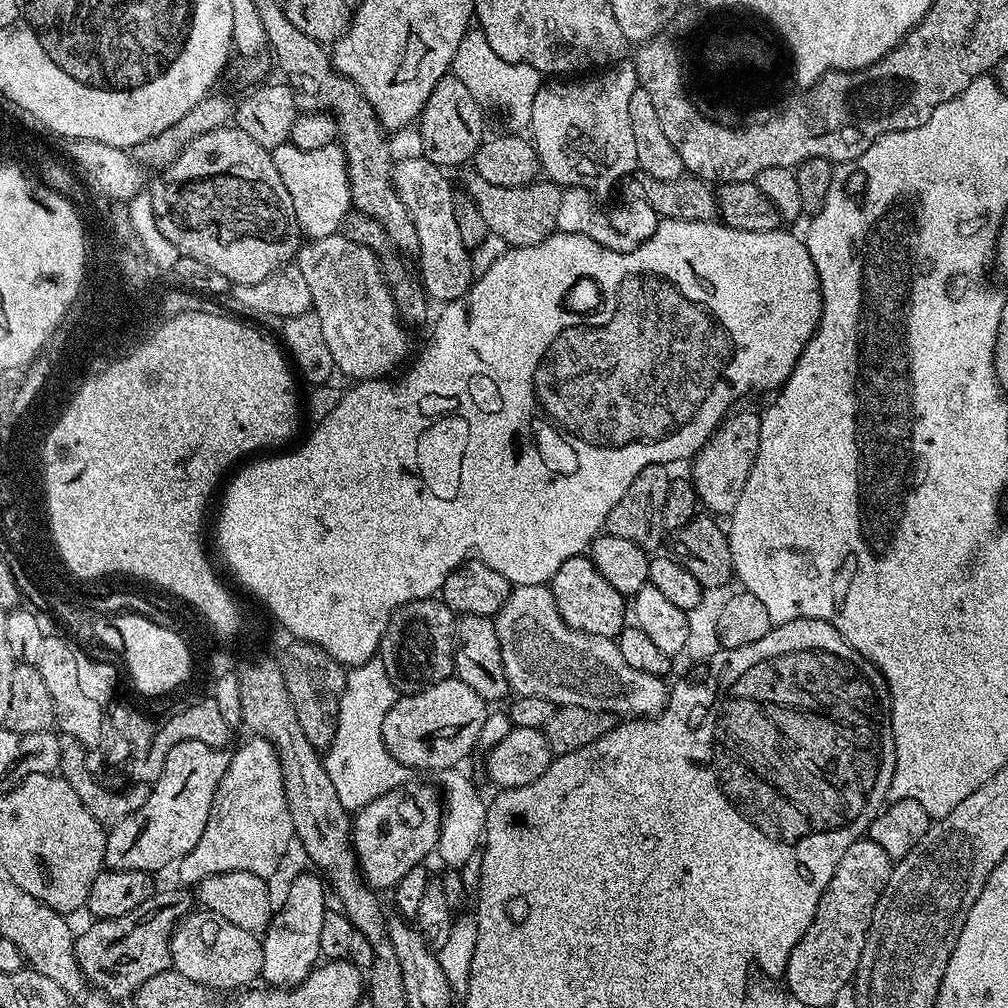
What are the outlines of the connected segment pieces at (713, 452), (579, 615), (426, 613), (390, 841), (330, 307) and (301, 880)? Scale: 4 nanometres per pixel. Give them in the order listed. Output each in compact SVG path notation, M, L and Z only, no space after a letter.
M739 411L721 423L691 461L690 479L697 501L703 507L705 504L709 508L705 509L717 517L727 517L734 506L738 506L738 498L742 498L742 489L746 487L746 478L750 478L750 470L754 467L754 458L758 458L758 438L762 438L760 412Z
M584 554L570 558L558 566L558 570L550 581L554 594L554 602L558 606L558 614L574 630L582 630L586 634L619 637L620 631L626 627L626 598L598 574L594 562Z
M440 598L415 600L409 604L404 604L390 618L390 622L380 639L378 659L382 662L382 666L386 666L386 674L390 674L390 682L394 682L397 693L420 692L424 688L434 686L453 675L456 621L457 617L452 609L446 607L443 599Z
M414 784L411 785L412 792L397 790L374 798L374 802L357 811L352 820L352 848L356 852L356 862L368 887L373 890L395 889L396 883L409 870L421 867L424 859L435 853L440 840L442 796L428 784Z
M337 234L308 240L299 249L294 263L302 270L306 283L310 285L312 307L318 322L322 322L322 338L326 338L326 347L330 350L330 358L334 358L339 375L349 376L349 381L352 382L379 380L395 373L395 368L404 359L409 359L409 329L401 321L400 310L396 307L392 292L388 289L388 282L384 279L384 271L380 268L379 256L366 246L350 242L350 238Z
M315 871L312 872L300 872L293 878L292 885L284 896L284 905L281 908L279 905L275 909L272 920L262 932L260 974L265 985L298 986L312 973L321 959L319 939L326 911L324 904L326 884Z

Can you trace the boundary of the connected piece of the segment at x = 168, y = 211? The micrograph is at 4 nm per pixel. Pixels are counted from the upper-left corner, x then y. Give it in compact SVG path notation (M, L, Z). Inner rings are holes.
M219 128L194 138L170 166L159 169L153 176L156 177L153 180L151 177L150 191L158 230L162 230L169 242L174 242L181 256L194 258L194 262L202 262L202 266L210 266L210 270L218 270L229 285L262 282L262 278L279 272L297 255L302 233L296 225L294 206L282 183L282 174L278 174L278 166L274 166L271 151L258 146L241 128Z

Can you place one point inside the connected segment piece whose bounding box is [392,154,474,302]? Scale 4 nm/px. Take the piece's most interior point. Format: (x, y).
(445, 269)

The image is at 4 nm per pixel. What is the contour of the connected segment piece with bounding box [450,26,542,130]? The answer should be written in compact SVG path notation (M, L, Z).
M469 27L462 42L458 42L450 72L458 78L458 82L466 86L466 90L476 95L481 105L493 104L501 108L508 115L509 122L516 127L513 129L524 130L531 125L534 94L542 87L542 73L528 64L511 64L494 54L494 50L490 50L490 42L486 42L486 33L480 31L479 27Z

